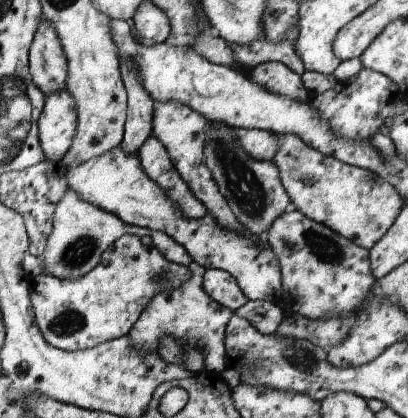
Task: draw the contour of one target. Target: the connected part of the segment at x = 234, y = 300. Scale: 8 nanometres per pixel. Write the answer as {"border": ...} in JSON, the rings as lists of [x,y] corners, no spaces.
{"border":[[[207,269],[203,276],[203,287],[212,300],[233,313],[249,301],[232,274],[222,269]]]}

